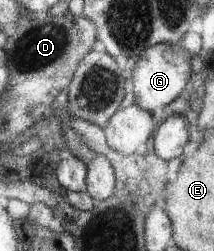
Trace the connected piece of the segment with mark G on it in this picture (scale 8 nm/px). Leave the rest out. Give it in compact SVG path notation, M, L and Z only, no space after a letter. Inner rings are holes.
M161 43L148 48L139 59L132 71L134 103L143 110L154 113L157 109L164 109L181 96L189 84L192 73L192 58L181 43Z

